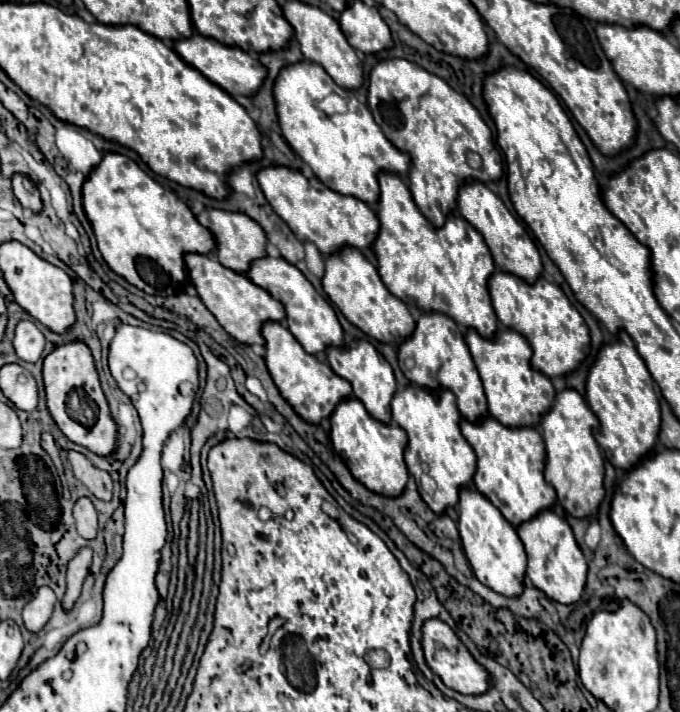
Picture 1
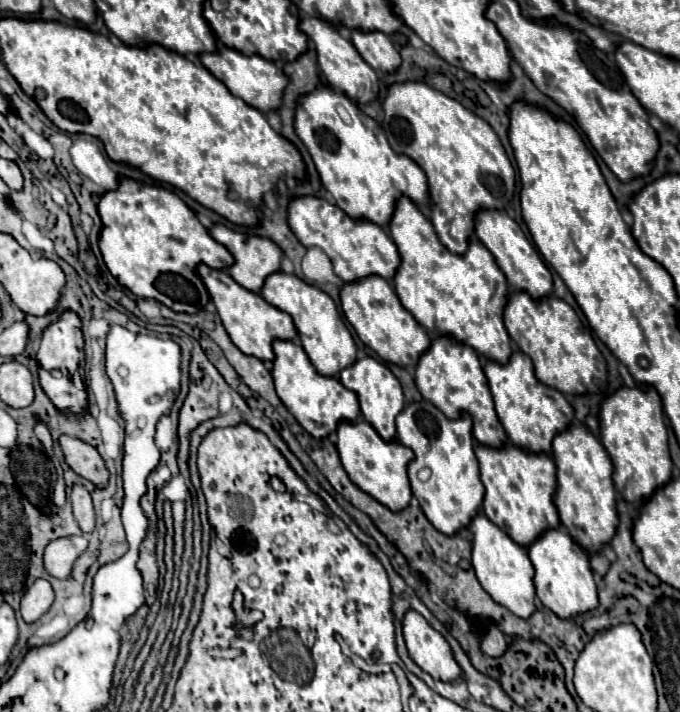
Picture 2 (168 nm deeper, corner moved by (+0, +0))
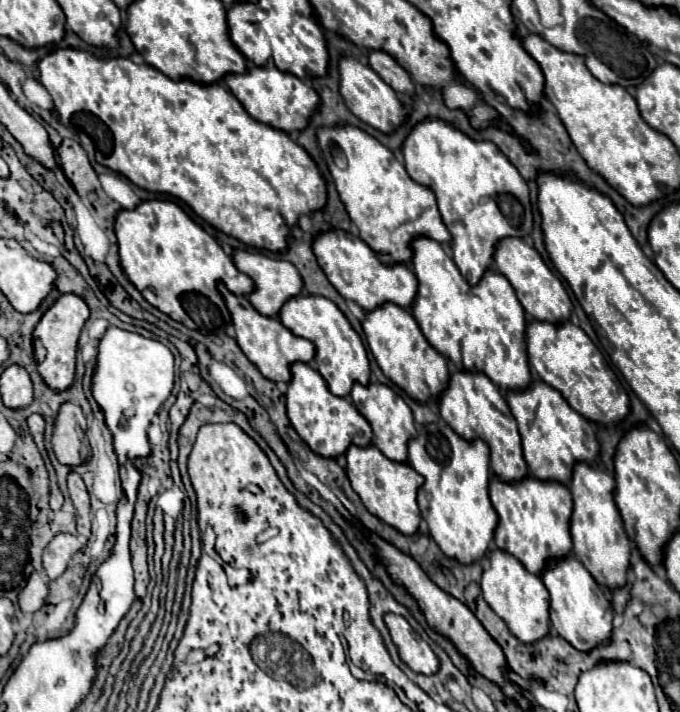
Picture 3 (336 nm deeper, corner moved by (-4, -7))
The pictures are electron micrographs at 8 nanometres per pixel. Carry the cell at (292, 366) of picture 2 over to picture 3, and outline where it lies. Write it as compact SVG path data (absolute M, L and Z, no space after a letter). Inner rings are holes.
M295 363L291 371L293 379L287 391L287 415L299 437L313 453L327 459L337 459L339 455L345 455L351 445L367 447L371 443L373 433L367 419L355 409L349 399L331 393L317 369L307 363Z

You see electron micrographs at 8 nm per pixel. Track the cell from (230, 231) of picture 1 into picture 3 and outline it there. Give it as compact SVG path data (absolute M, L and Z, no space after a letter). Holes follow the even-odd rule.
M235 251L233 261L235 261L235 265L237 265L237 269L241 273L245 273L245 275L249 275L253 279L255 291L247 299L251 301L251 305L261 315L277 317L281 307L283 307L283 303L289 301L291 297L301 295L301 291L303 291L303 279L301 279L299 271L293 267L293 263L289 263L289 261L271 259L271 257L265 257L261 253L251 253L251 251Z

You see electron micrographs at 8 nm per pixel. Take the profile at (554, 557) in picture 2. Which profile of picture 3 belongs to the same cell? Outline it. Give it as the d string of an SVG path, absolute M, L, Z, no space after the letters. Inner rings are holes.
M573 557L551 561L543 573L543 583L551 595L551 623L555 631L569 641L577 651L589 653L599 645L607 645L611 641L613 631L613 613L611 605L595 583L591 573Z

